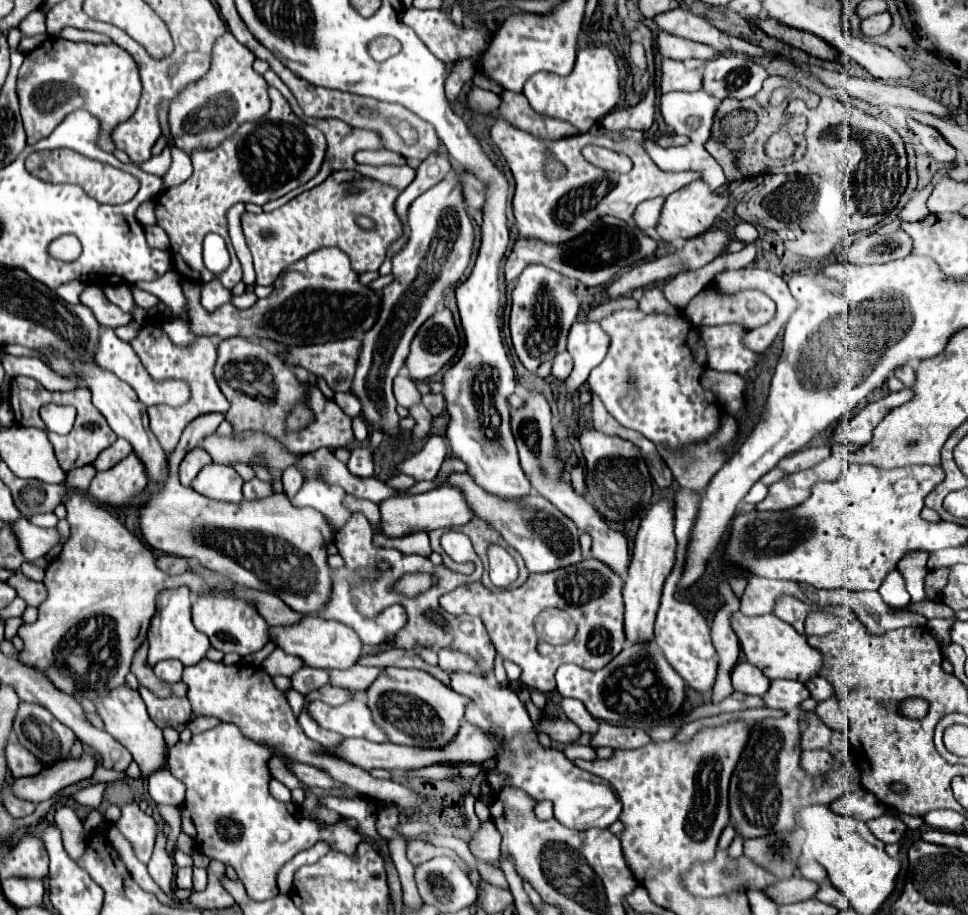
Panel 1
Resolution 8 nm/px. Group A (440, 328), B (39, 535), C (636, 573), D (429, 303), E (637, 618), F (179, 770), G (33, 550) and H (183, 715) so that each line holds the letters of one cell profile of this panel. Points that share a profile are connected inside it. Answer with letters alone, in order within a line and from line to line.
A
B G
C E
D
F
H

